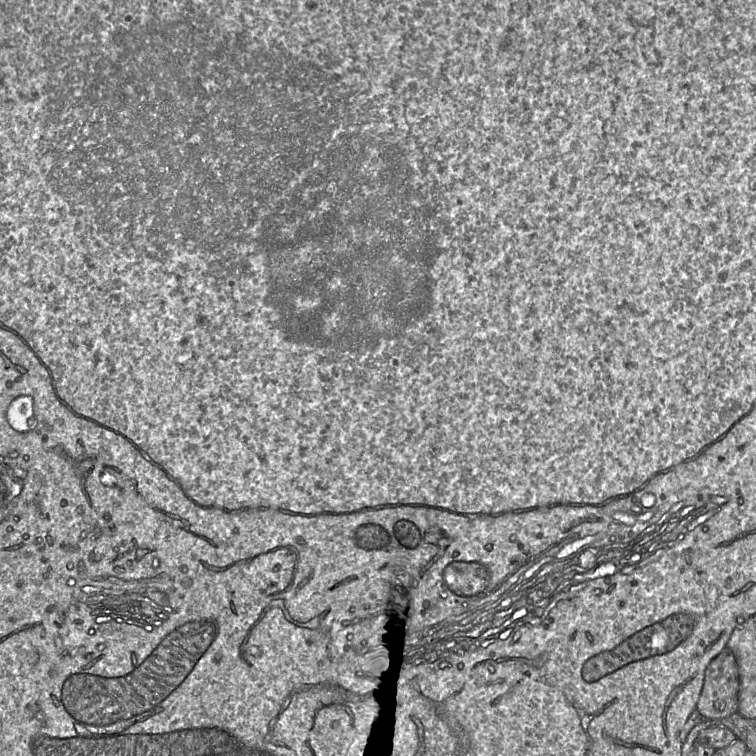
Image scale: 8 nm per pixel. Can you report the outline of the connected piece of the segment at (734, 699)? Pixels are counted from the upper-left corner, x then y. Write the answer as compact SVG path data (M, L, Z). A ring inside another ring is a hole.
M726 647L708 665L696 709L704 719L722 719L738 711L739 669Z

